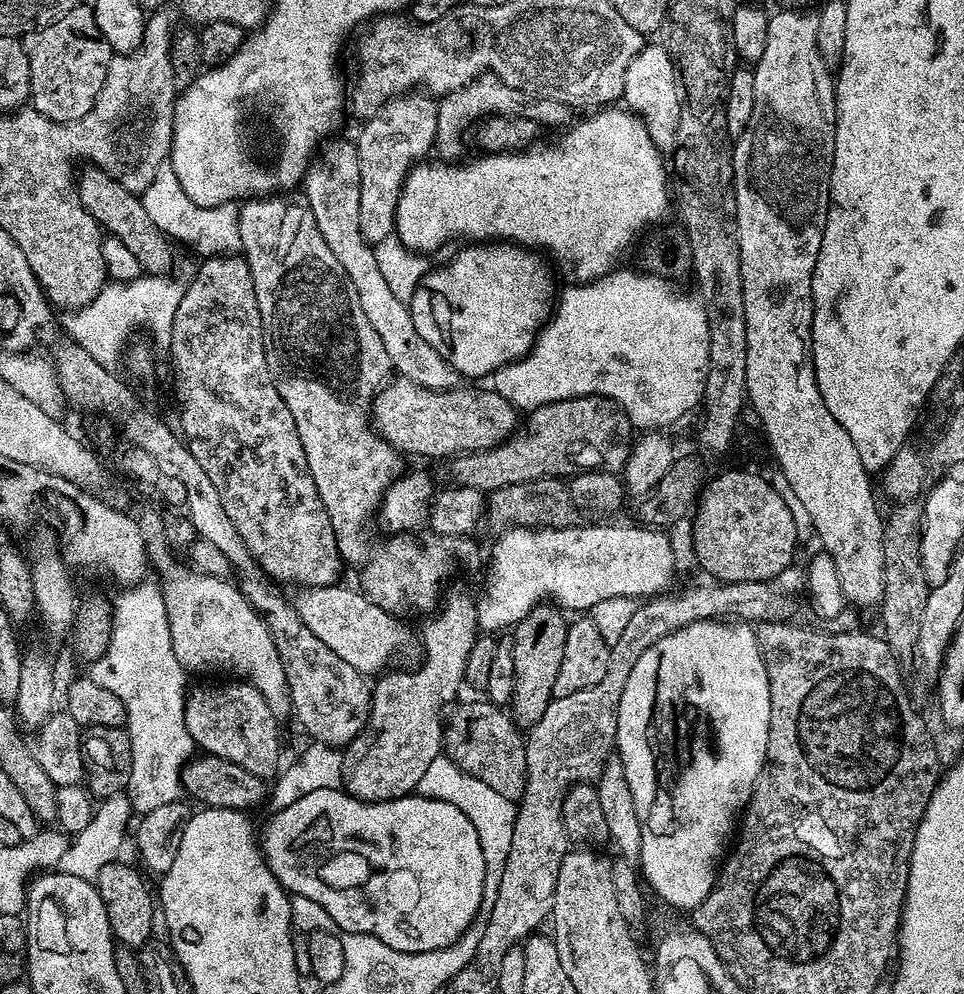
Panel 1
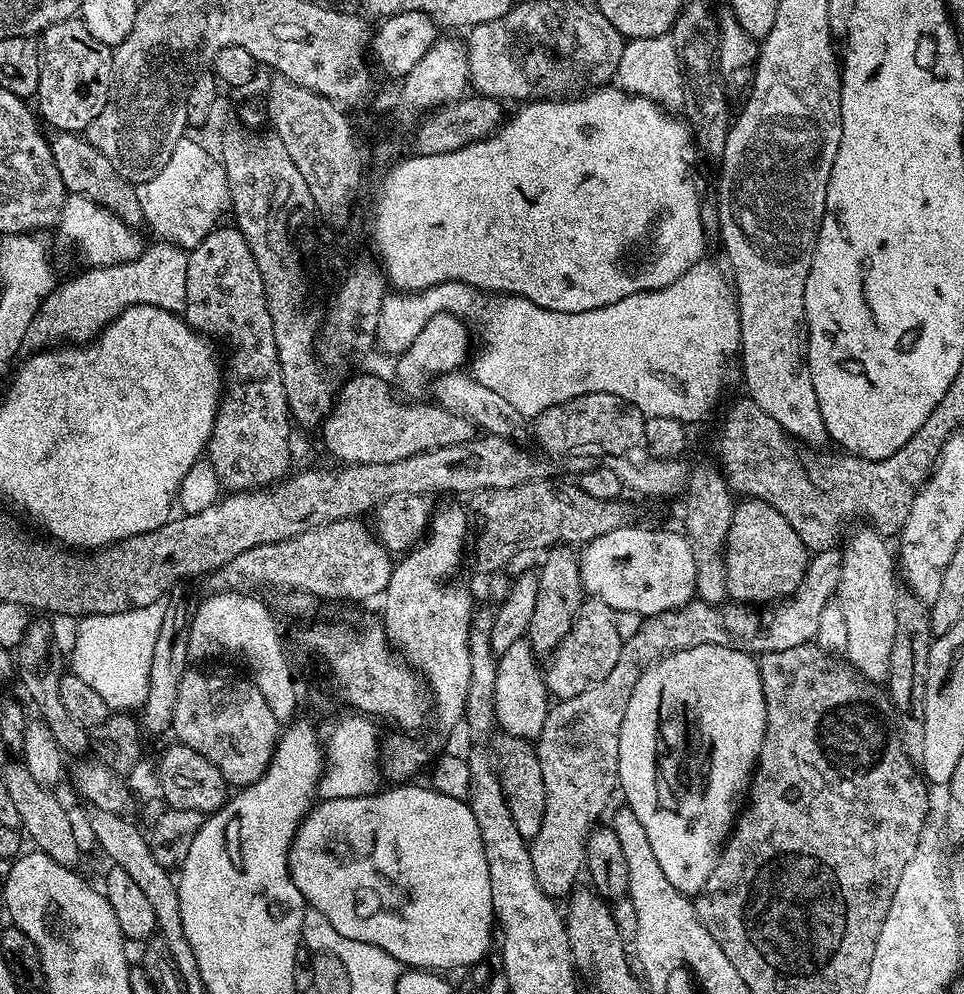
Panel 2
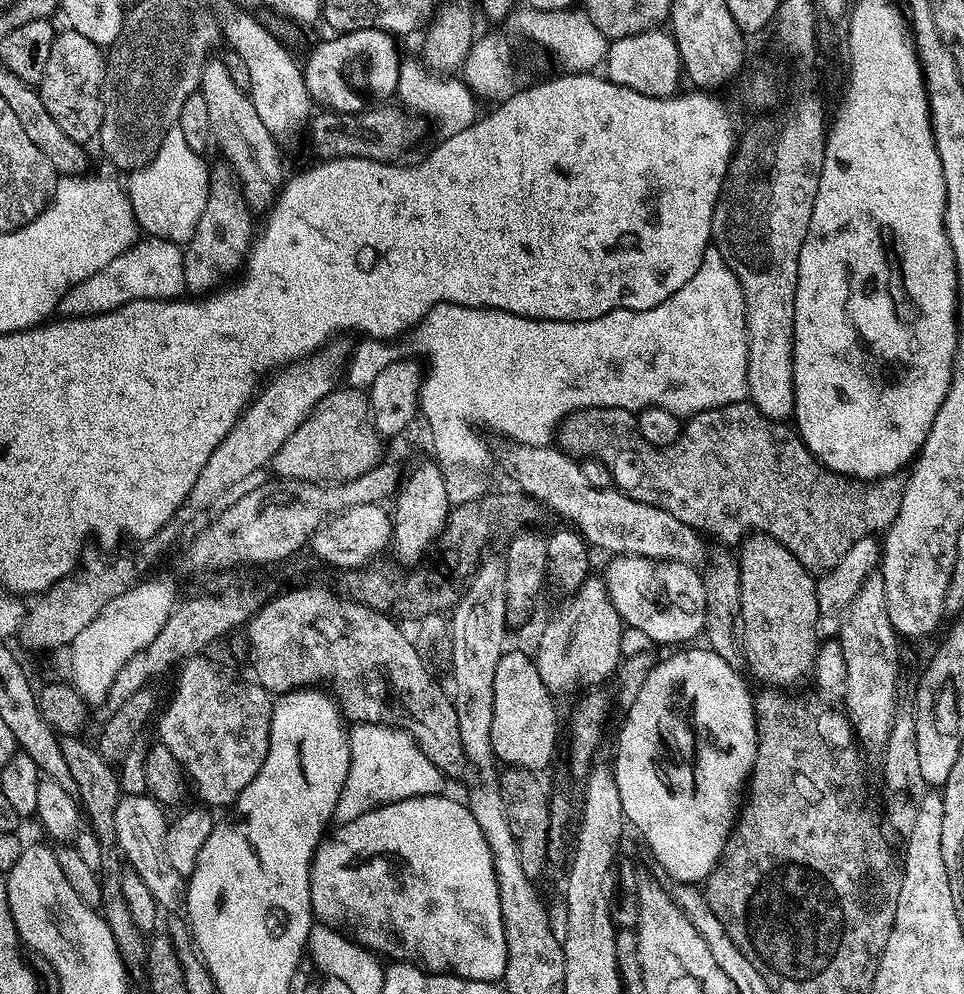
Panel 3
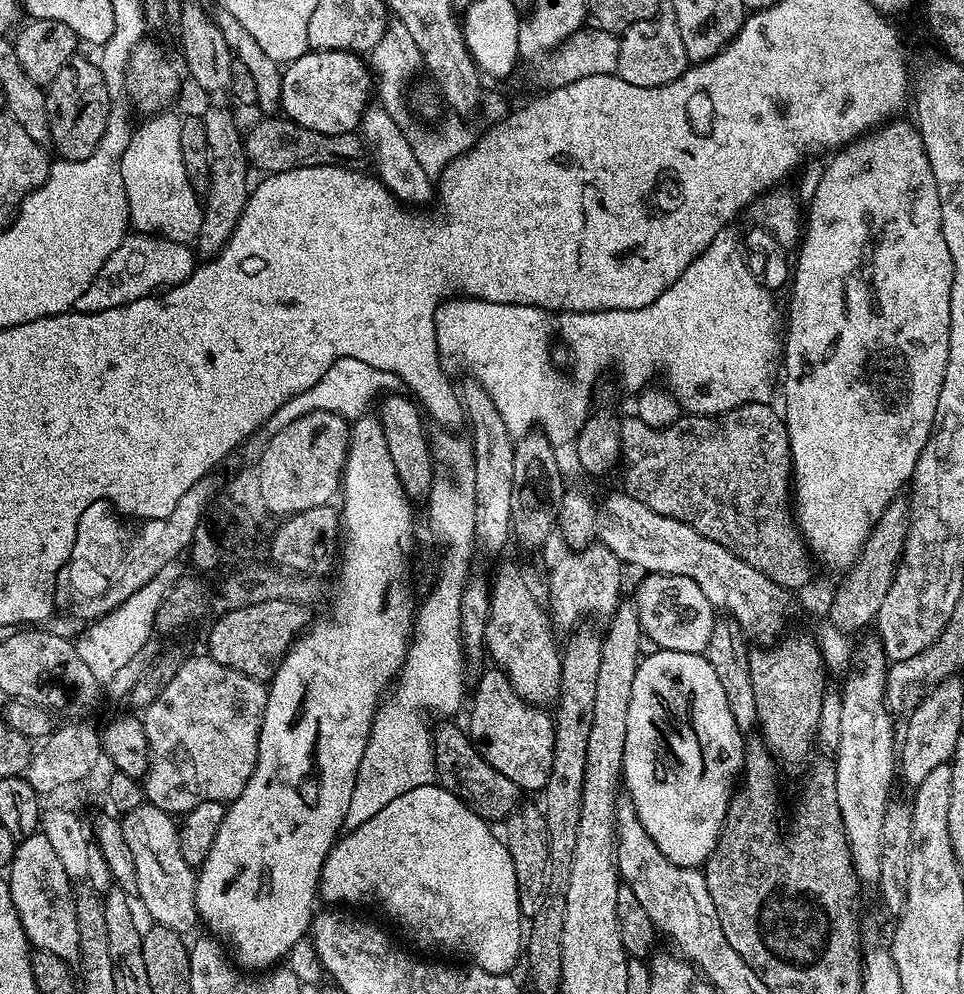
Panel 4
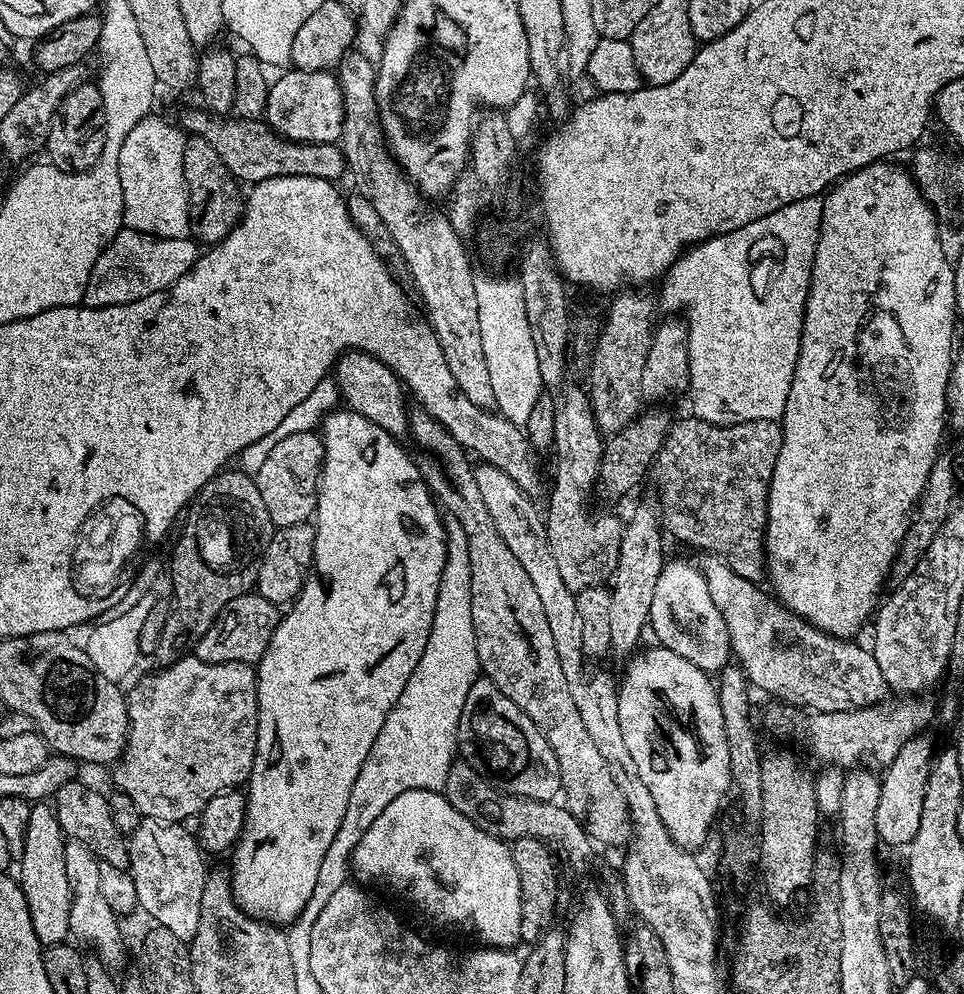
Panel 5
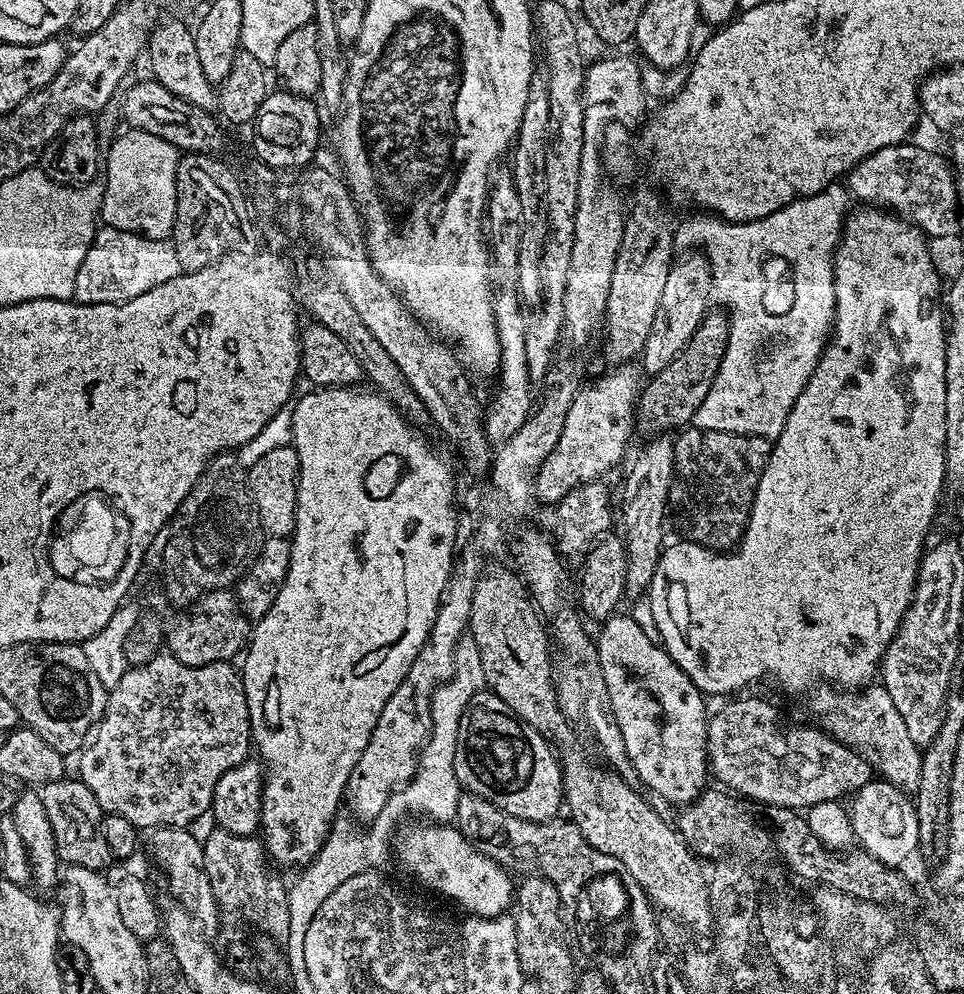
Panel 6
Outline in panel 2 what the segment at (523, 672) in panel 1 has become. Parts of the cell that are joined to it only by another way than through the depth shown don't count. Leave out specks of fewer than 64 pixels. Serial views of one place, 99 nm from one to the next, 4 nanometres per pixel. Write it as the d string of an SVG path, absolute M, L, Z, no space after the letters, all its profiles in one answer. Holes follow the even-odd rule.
M557 546L547 549L544 565L538 568L538 602L534 602L534 614L530 617L530 626L526 642L537 654L555 652L562 638L570 634L570 626L578 614L580 605L586 599L580 557L568 546Z

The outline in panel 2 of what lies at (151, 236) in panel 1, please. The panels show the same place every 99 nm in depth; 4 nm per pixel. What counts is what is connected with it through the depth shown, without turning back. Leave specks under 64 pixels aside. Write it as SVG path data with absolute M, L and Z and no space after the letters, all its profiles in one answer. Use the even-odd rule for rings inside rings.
M56 132L50 140L52 161L58 166L58 174L62 174L62 182L69 193L86 198L106 210L110 210L122 222L131 228L139 229L144 224L142 202L138 202L137 185L132 184L118 170L114 170L114 162L88 141L87 135L75 132Z

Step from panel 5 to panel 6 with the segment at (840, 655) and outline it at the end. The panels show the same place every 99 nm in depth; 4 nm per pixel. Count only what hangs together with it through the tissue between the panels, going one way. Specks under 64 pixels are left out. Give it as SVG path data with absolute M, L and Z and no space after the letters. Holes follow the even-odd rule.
M869 683L860 691L837 690L832 686L825 688L828 689L816 700L816 708L828 719L827 731L849 745L866 748L864 750L870 753L875 771L883 779L899 788L901 793L915 793L922 771L921 749L914 738L910 738L906 722L902 722L902 714L898 714L898 706L894 706L894 698L890 698L883 683Z

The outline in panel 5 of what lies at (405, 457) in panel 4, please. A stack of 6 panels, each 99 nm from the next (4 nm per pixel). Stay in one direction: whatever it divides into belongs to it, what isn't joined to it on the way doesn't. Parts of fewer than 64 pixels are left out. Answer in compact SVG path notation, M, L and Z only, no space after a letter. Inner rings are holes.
M353 350L344 353L334 365L334 381L339 388L343 403L359 416L365 416L374 426L382 426L386 434L397 438L408 436L410 404L404 401L405 389L400 380L378 358L369 352Z

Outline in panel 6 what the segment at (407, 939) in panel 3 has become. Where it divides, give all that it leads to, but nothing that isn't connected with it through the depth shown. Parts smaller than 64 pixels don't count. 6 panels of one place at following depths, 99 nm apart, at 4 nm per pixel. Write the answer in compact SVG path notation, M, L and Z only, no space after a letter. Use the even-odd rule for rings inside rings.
M424 822L408 828L394 840L397 856L426 887L440 896L449 896L473 916L502 916L514 904L514 880L508 877L509 869L479 852L475 844L455 826L444 822Z

